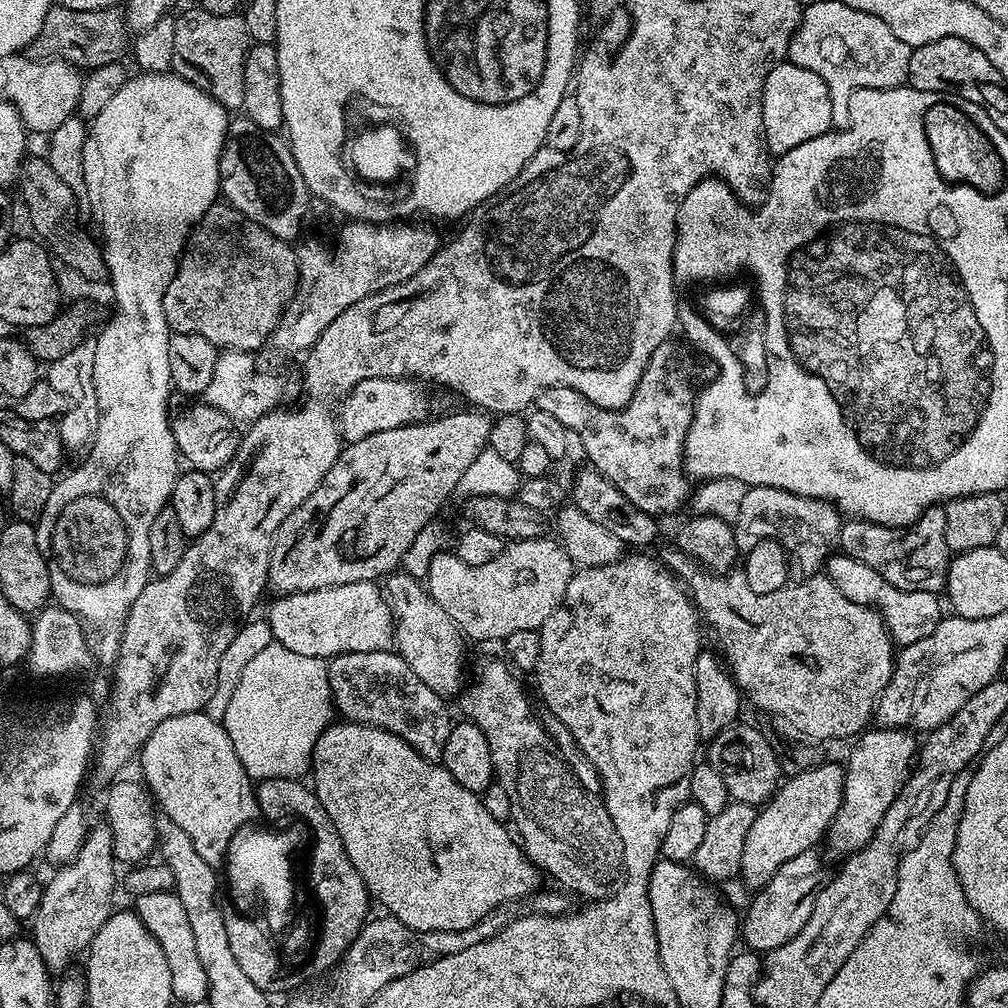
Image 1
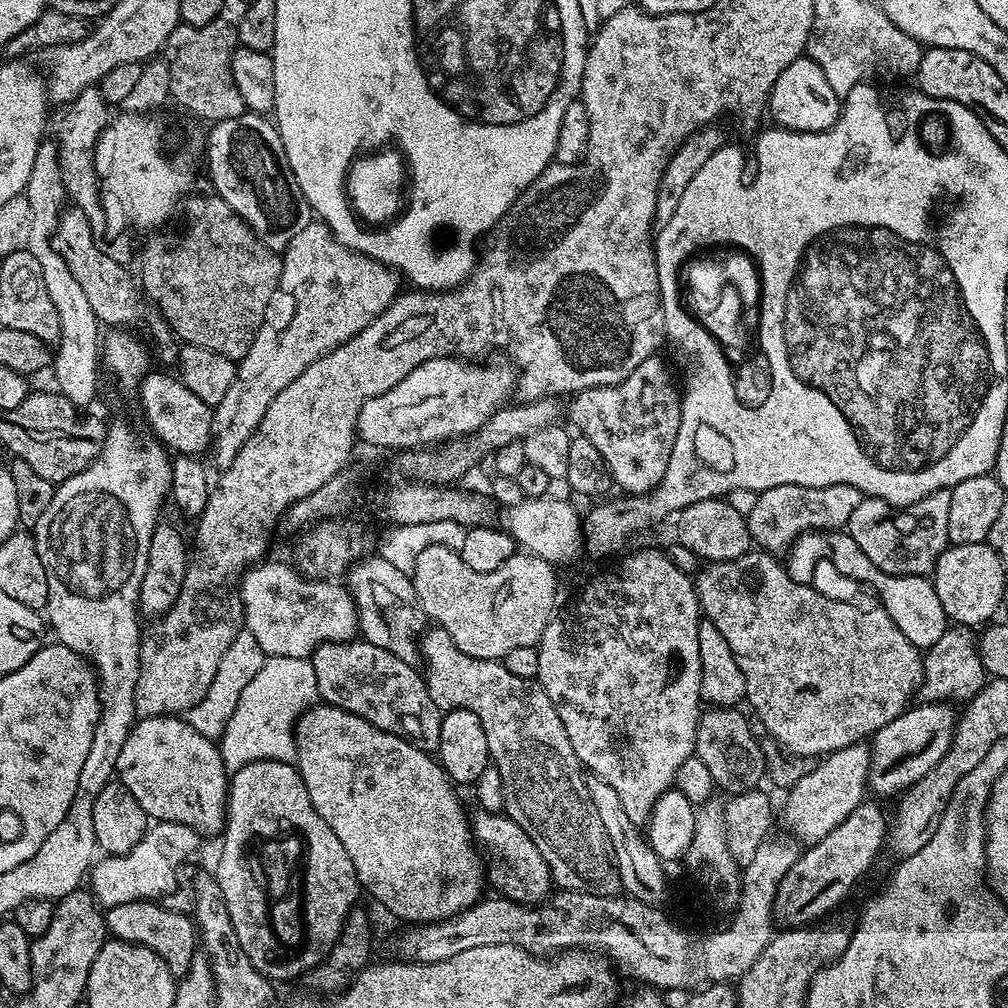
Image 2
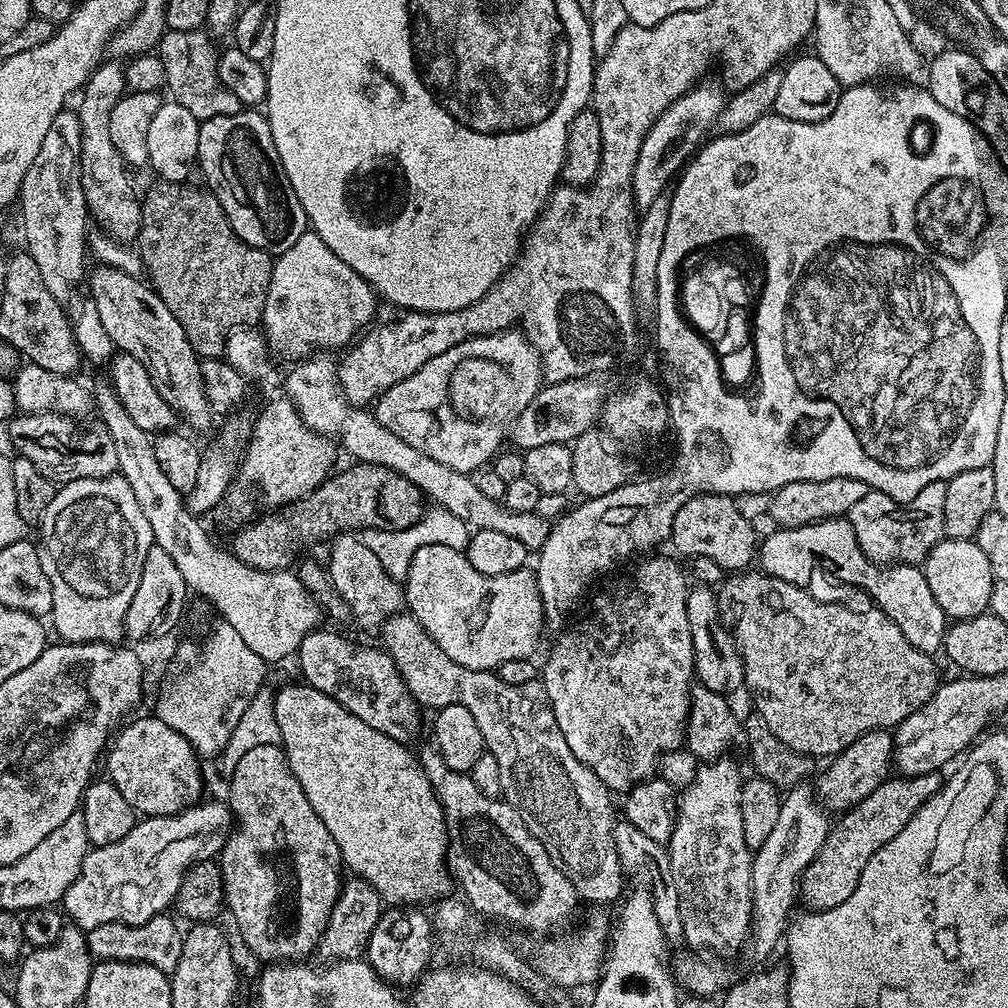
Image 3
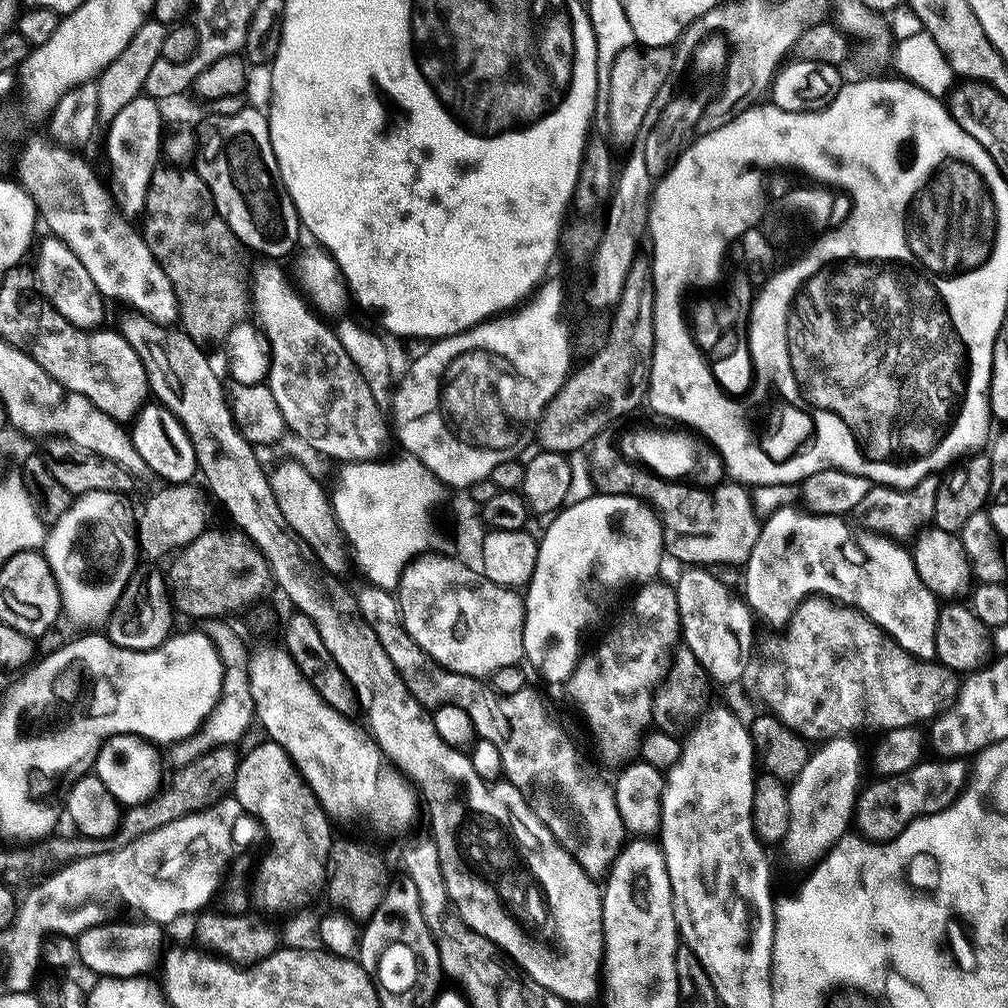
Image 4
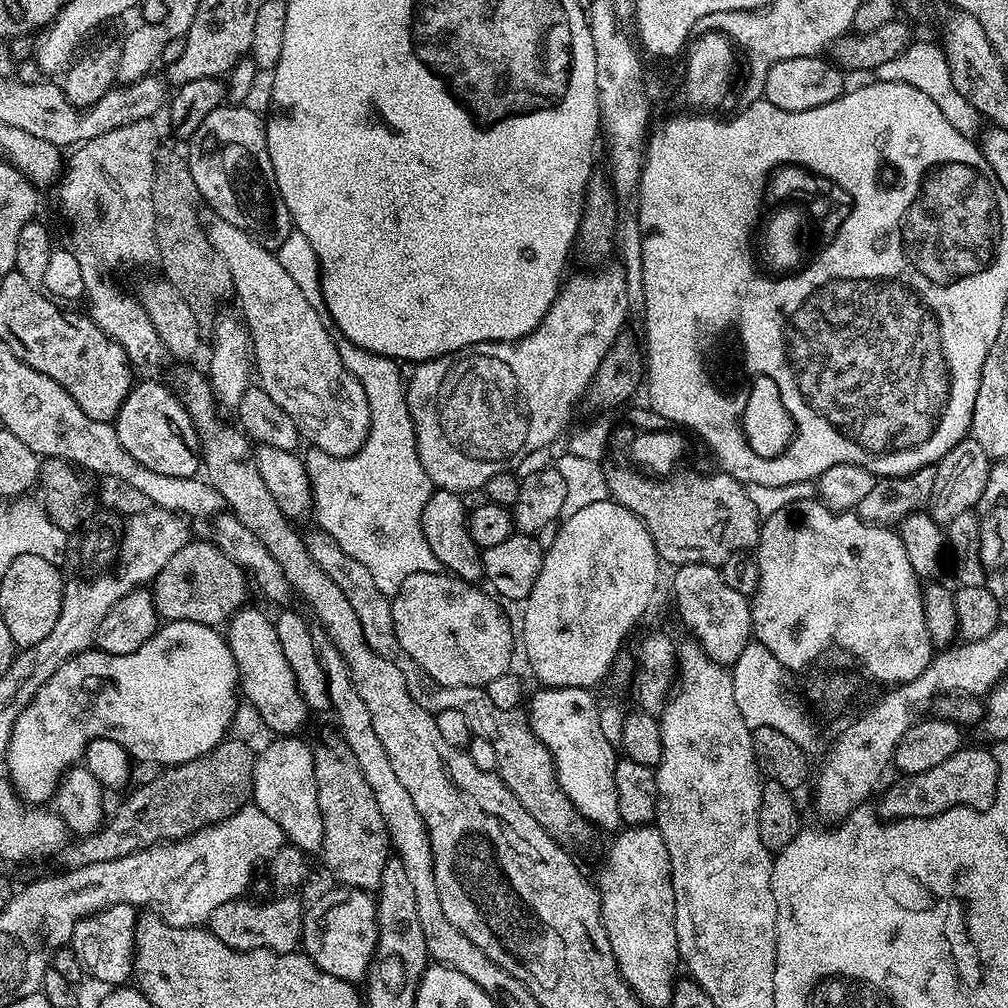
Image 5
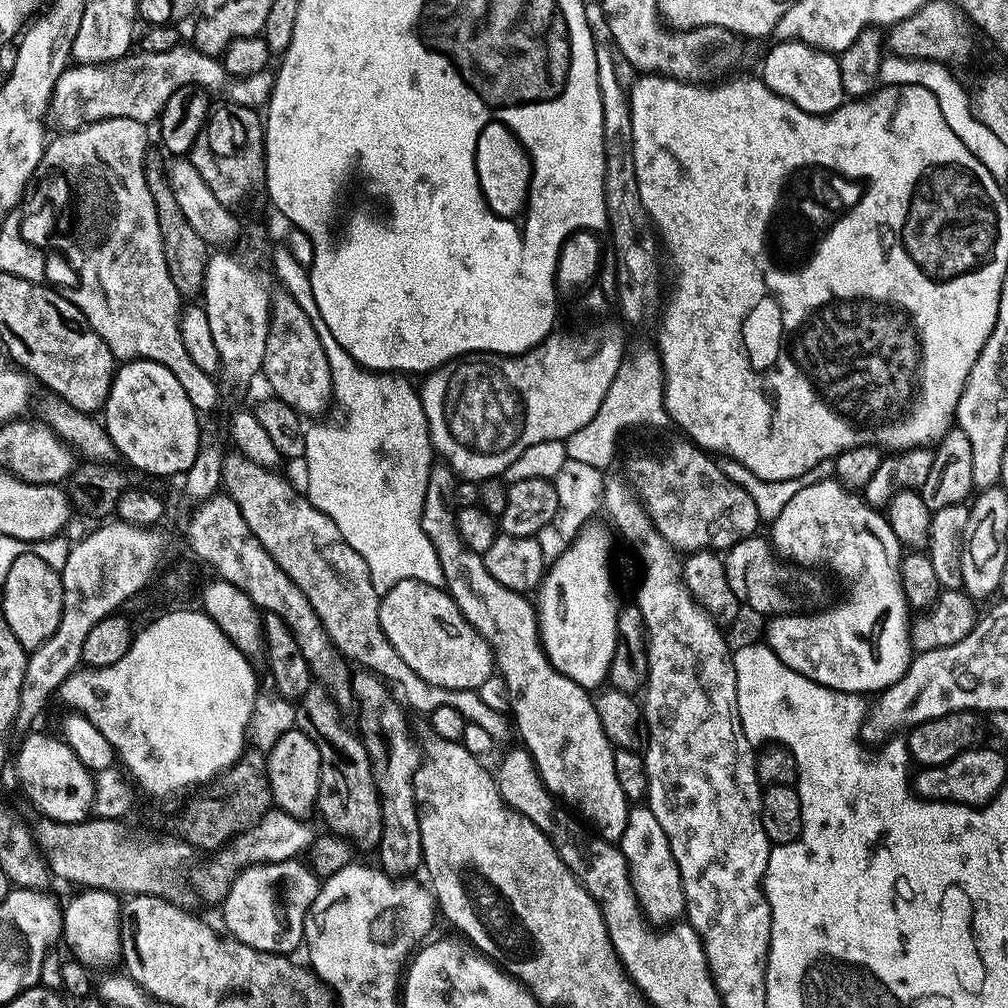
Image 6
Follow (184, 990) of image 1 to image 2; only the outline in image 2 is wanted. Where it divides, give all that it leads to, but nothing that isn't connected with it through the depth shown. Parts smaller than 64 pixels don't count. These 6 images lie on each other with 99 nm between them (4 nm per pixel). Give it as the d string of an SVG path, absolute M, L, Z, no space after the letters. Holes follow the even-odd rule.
M156 900L122 902L122 906L107 909L103 918L109 937L131 944L141 944L154 950L154 954L158 954L158 958L166 962L170 974L177 978L183 978L187 974L190 962L198 954L198 933L191 915L168 910L164 908L163 903Z

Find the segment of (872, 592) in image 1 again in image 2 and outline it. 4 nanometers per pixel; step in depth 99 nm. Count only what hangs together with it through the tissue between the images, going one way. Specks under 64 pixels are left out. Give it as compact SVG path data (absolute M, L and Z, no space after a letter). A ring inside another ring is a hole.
M844 530L804 532L794 541L786 552L786 567L794 582L807 584L813 579L811 576L816 568L816 548L820 548L826 559L832 560L833 566L842 575L869 584L880 595L879 603L887 610L888 617L895 622L898 630L902 630L902 634L906 634L906 638L910 638L915 648L926 650L934 646L934 642L938 642L938 638L942 638L942 634L948 631L950 621L942 610L942 602L938 602L938 594L931 579L923 576L891 576L878 570L878 566L874 566L874 562L870 562L870 558L858 550L858 542L854 542L854 538L850 538Z

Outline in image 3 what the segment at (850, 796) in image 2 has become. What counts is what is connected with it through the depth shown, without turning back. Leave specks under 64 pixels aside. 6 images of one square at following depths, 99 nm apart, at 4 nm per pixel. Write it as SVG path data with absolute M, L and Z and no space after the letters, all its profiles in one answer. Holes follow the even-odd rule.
M884 730L862 734L853 744L846 746L840 752L837 752L835 756L831 757L829 764L832 765L821 774L820 781L814 784L814 792L818 797L819 803L823 805L829 813L843 814L847 812L852 805L862 802L862 798L866 798L866 794L873 792L882 781L889 779L890 773L894 768L893 737Z

